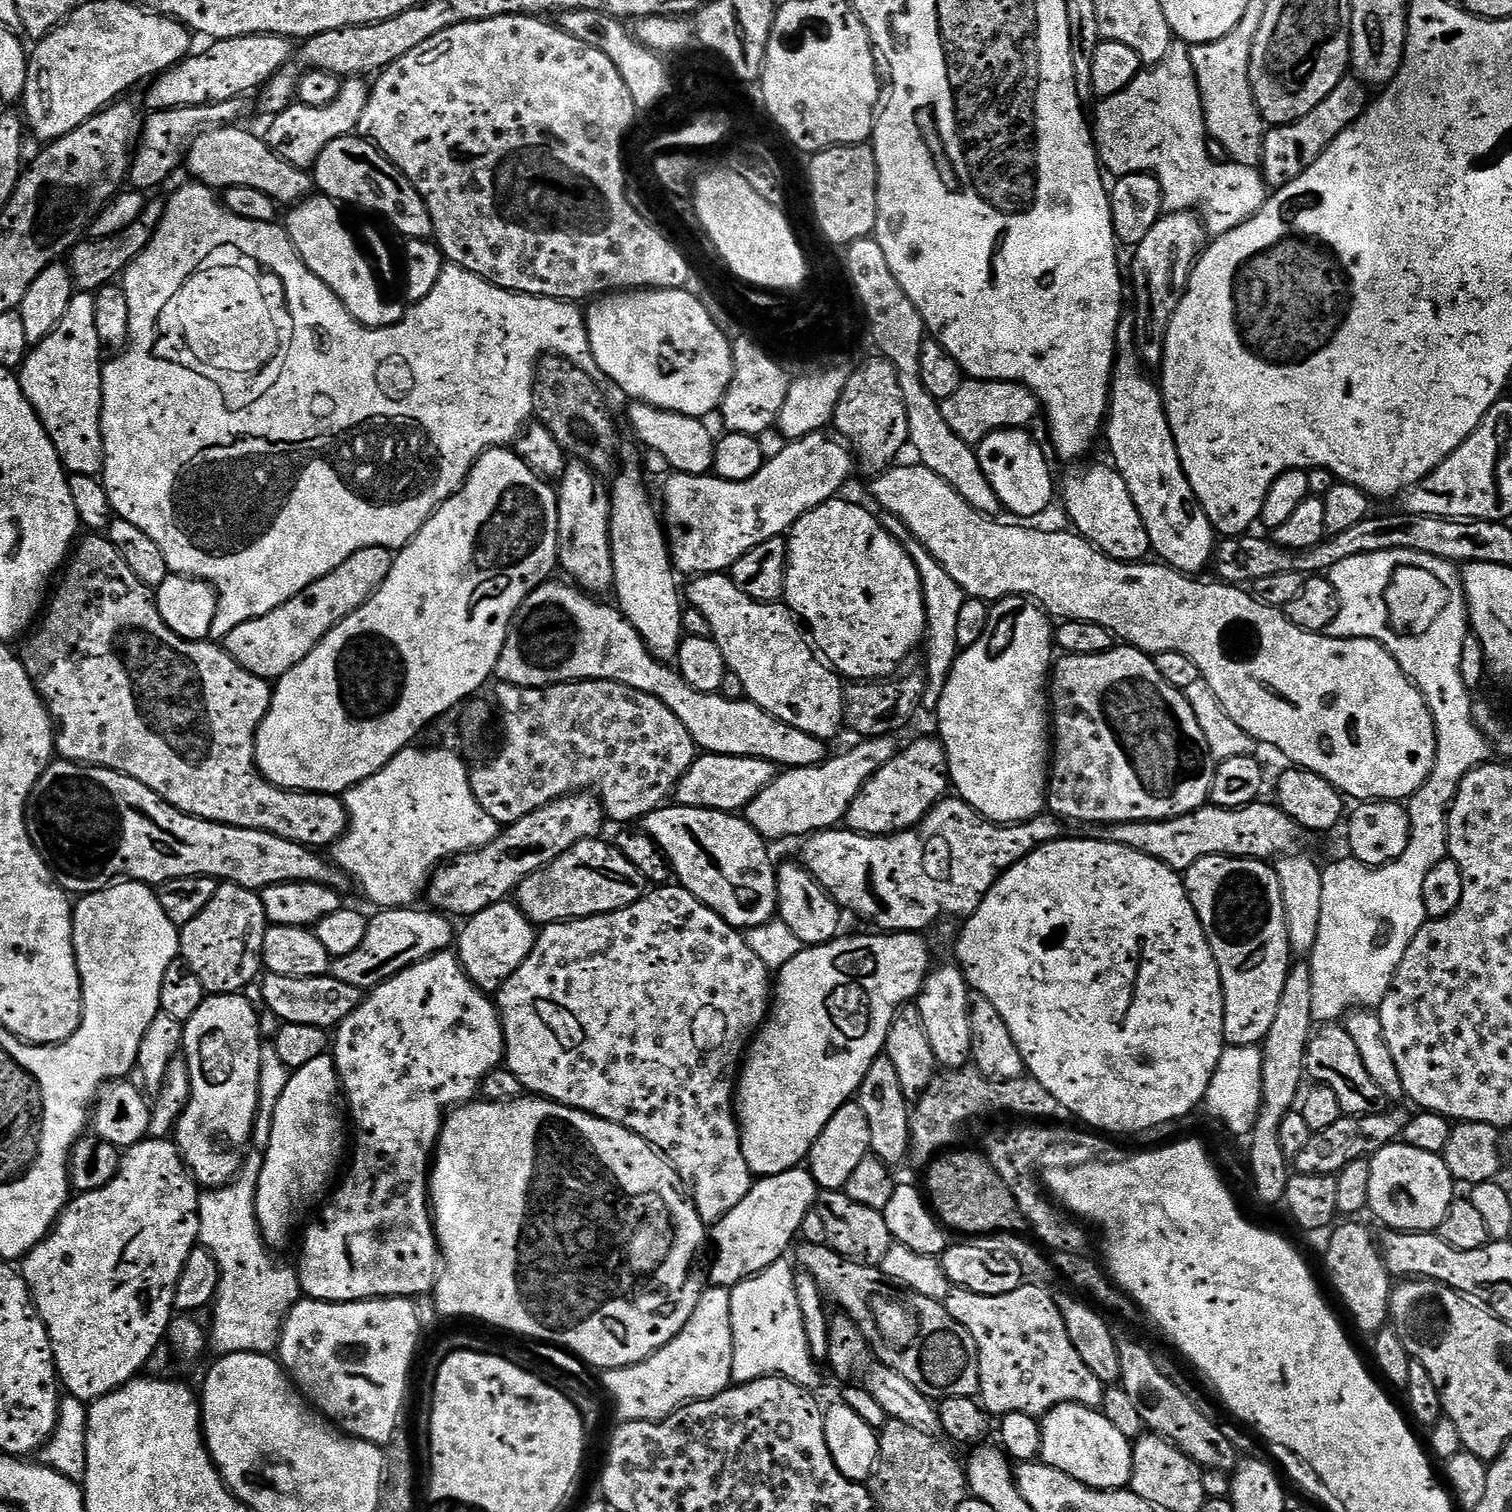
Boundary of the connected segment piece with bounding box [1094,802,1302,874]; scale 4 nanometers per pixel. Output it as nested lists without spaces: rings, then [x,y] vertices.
[[[1257,802],[1247,804],[1244,808],[1218,808],[1205,806],[1194,810],[1190,814],[1182,814],[1178,818],[1169,820],[1147,820],[1146,822],[1122,822],[1121,824],[1110,824],[1095,829],[1094,836],[1098,840],[1109,840],[1122,846],[1130,846],[1130,850],[1138,850],[1166,866],[1170,866],[1181,874],[1188,871],[1198,858],[1207,856],[1233,856],[1243,860],[1271,861],[1285,854],[1291,853],[1292,848],[1300,840],[1302,829],[1299,824],[1293,822],[1286,813],[1280,811],[1275,803]]]

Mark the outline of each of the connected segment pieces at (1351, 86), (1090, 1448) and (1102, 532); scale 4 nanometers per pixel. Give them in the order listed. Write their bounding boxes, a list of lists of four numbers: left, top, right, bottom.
[[1259,74,1370,190],[1040,1404,1132,1492],[1064,464,1152,562]]

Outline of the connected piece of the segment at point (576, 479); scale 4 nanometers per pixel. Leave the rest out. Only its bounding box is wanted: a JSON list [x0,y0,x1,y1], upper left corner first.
[556,459,614,594]

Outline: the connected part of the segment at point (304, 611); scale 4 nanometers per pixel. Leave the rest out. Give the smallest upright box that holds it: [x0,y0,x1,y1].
[222,548,393,682]

